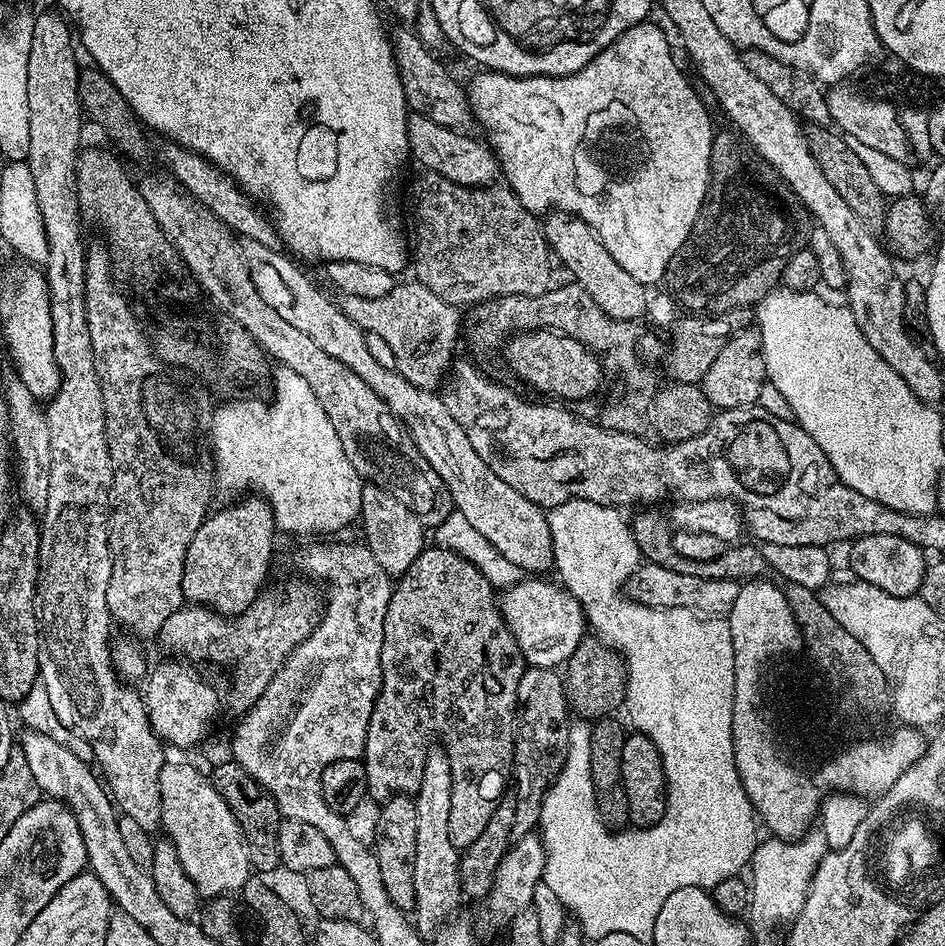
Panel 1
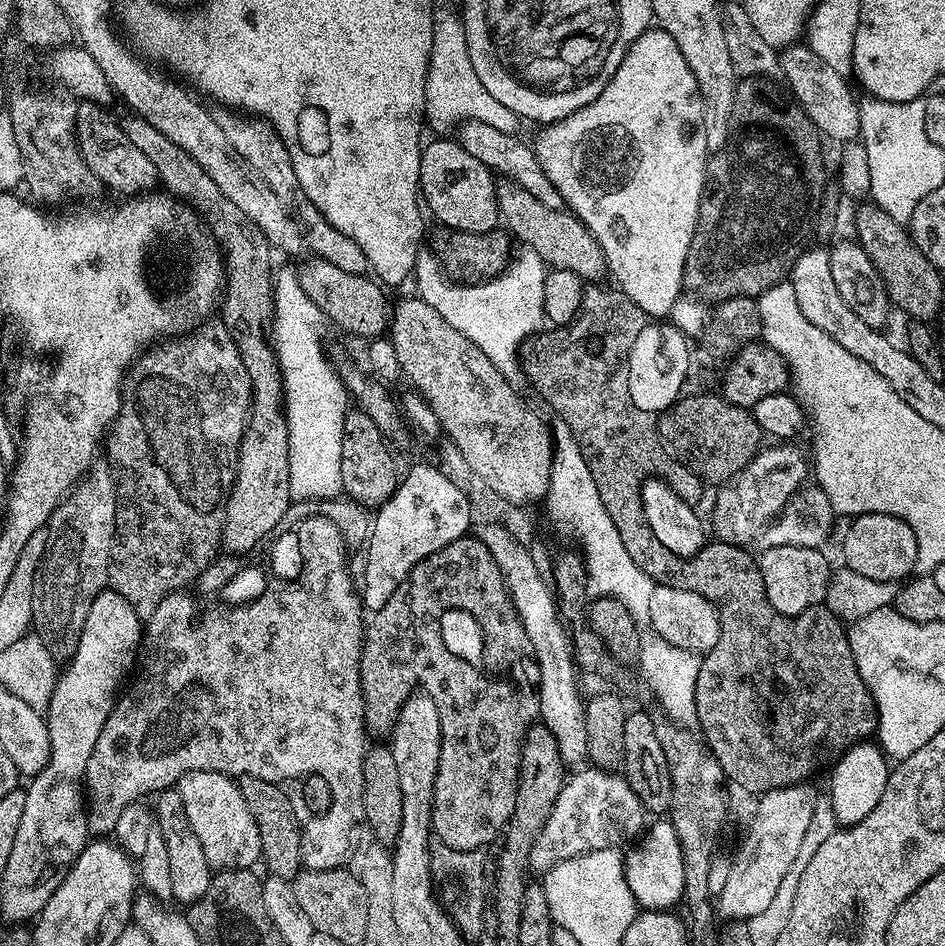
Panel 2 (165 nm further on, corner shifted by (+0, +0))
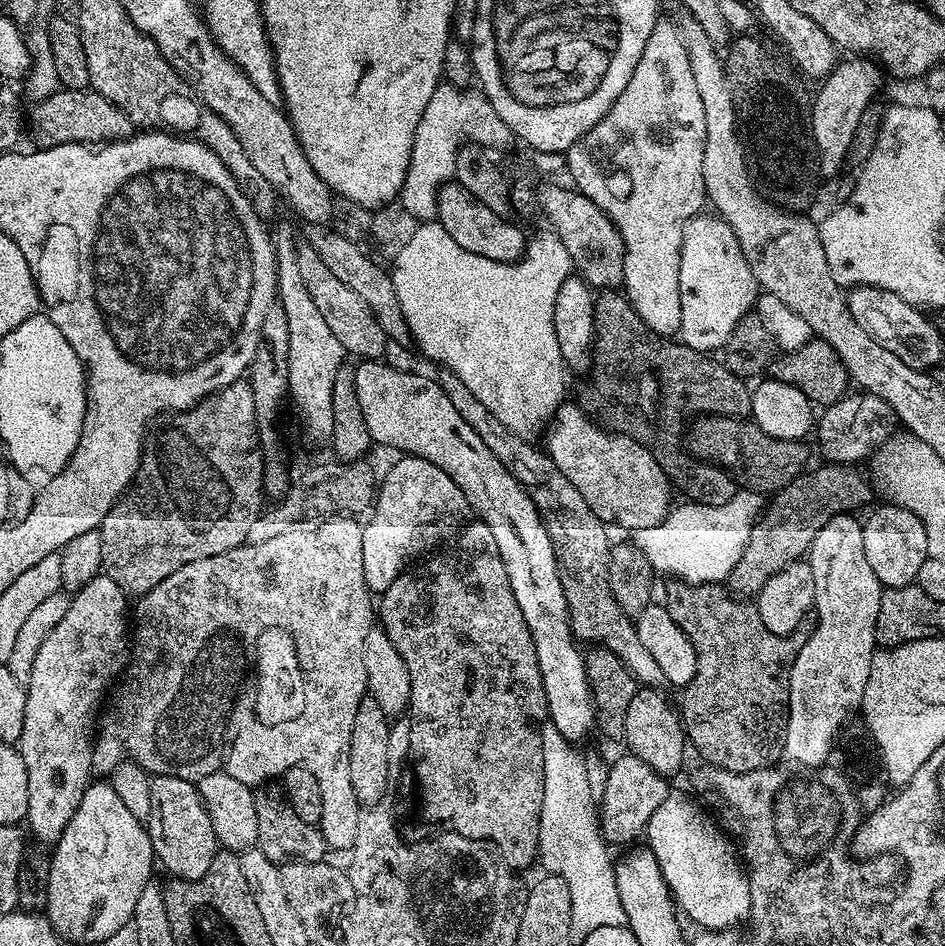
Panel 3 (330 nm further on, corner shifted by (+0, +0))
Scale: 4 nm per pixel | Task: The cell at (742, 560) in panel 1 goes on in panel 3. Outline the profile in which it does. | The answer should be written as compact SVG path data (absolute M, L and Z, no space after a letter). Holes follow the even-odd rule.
M672 582L668 588L668 600L666 599L668 613L678 622L678 626L688 635L690 642L696 651L696 673L687 688L683 689L684 701L679 701L678 711L684 721L684 731L689 745L692 744L700 751L701 761L707 762L713 768L725 768L731 772L749 772L750 770L762 770L773 767L776 759L784 756L784 731L788 725L788 699L790 698L790 674L794 666L794 658L798 647L797 641L792 636L779 636L770 634L766 626L762 626L762 618L758 614L755 603L744 598L737 598L723 583L713 584L687 584Z

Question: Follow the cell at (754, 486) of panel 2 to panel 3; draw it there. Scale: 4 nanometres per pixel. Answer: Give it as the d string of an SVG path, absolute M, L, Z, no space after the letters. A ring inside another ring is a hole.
M863 390L857 391L853 394L845 394L838 402L827 405L823 409L824 412L819 413L818 423L814 428L814 436L820 439L820 448L824 451L823 459L828 462L835 462L838 464L850 464L853 466L859 465L859 460L867 461L872 453L880 447L881 444L886 443L887 440L897 431L898 421L895 410L882 398L878 398L874 394L865 392Z

